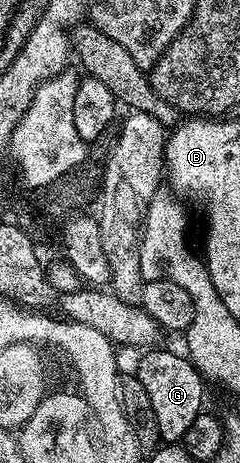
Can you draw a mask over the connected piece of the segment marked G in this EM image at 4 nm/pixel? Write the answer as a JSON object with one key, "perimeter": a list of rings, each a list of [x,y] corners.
{"perimeter":[[[147,350],[143,354],[147,355],[138,363],[138,383],[142,386],[147,401],[150,402],[150,411],[154,414],[154,427],[158,430],[159,437],[162,438],[161,442],[166,445],[174,445],[184,437],[184,433],[188,433],[192,421],[196,421],[196,417],[203,414],[202,386],[204,386],[204,380],[185,354],[177,355],[174,351],[154,350]]]}

